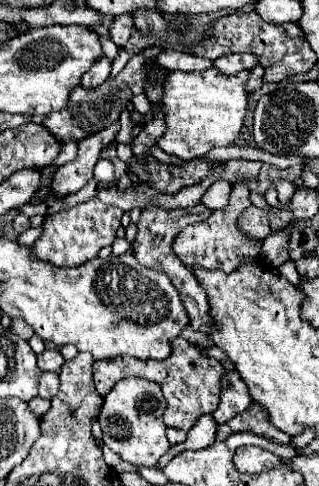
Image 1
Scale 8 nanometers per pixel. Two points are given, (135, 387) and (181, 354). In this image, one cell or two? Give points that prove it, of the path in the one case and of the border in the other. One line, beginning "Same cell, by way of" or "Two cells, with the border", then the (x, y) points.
Two cells, with the border (103, 397), (120, 380), (127, 377), (145, 378), (146, 380), (158, 383), (167, 402), (165, 413), (163, 413), (163, 421), (167, 427)

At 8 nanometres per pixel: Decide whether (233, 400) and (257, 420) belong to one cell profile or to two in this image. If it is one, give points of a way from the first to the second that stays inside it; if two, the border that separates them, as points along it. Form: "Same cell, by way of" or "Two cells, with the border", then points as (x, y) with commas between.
Two cells, with the border (219, 425), (225, 423), (225, 421), (232, 421), (238, 414), (242, 414), (242, 412), (245, 412), (253, 403)

